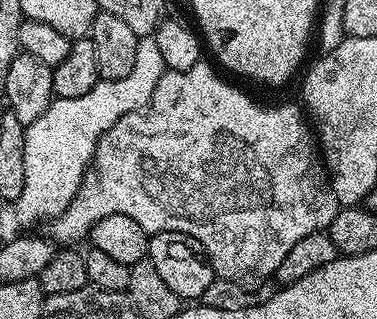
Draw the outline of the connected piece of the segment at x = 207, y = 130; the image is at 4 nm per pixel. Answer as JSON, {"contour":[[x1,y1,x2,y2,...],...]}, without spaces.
{"contour":[[202,60,194,68,165,69,162,80,158,80,158,88,154,88,148,105,143,110,135,110,122,116,118,120,118,124,114,124,114,128,110,128,100,137,100,142,96,145,94,165,84,175,80,191,57,218,51,219,52,231,50,234,57,243,76,244,79,238,87,239,92,233,94,223,106,216,115,214,130,216,130,220,138,220,138,224,149,236,158,232,186,232,186,236,194,236,194,240,198,240,198,244,202,244,202,248,206,248,212,266,216,269,217,278,225,278,239,286,255,288,269,281,275,275,278,264,282,264,282,260,286,260,290,248,294,248,294,244,298,244,298,240,306,240,306,236,327,231,328,225,332,223,342,205,332,190,322,151,314,137,313,127,306,121,305,111,299,105,296,105,297,107,259,106,250,95,243,94,236,86,231,86,227,82,227,80,229,81,227,77,220,78,221,71,215,65,212,66,207,66,207,61]]}

